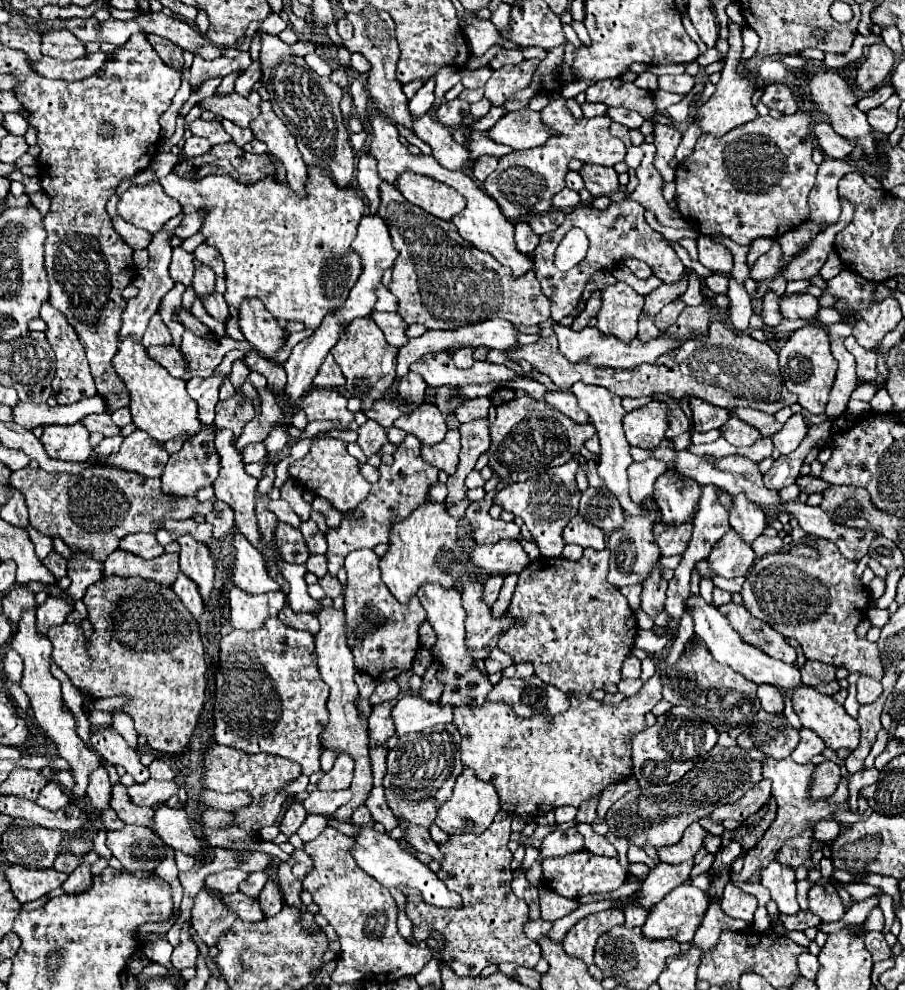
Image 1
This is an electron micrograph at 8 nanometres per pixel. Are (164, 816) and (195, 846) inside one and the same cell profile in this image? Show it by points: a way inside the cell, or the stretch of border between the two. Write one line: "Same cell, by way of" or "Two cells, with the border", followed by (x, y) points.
Same cell, by way of (176, 832)

